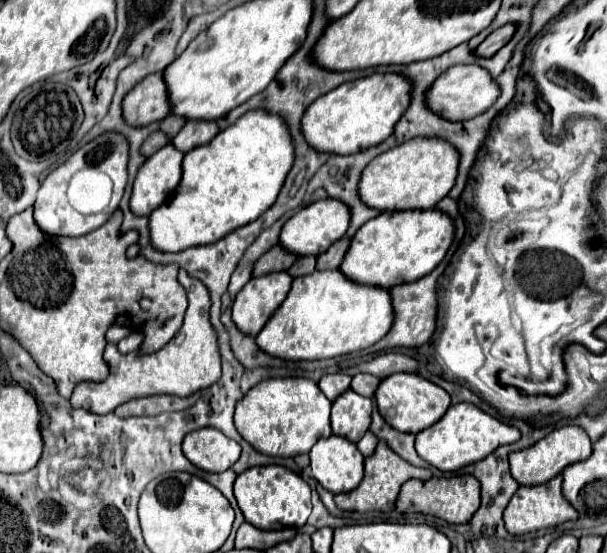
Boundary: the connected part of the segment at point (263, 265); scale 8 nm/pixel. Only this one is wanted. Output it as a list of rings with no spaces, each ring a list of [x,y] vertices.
[[[273,246],[265,256],[261,256],[255,262],[253,276],[265,276],[265,274],[271,274],[271,272],[285,272],[285,270],[289,270],[289,266],[295,260],[297,260],[295,254],[285,252],[281,246]]]

